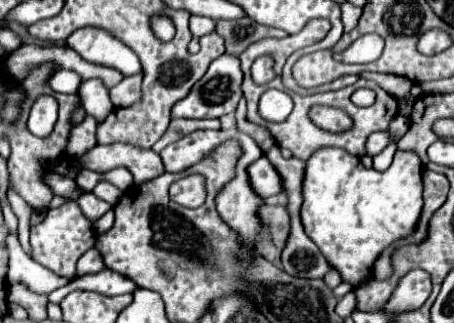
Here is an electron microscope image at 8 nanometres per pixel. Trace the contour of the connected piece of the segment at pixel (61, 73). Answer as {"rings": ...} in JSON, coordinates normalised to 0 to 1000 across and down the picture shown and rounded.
{"rings":[[[121,217],[117,235],[108,235],[104,266],[112,266],[117,285],[134,285],[134,291],[165,291],[174,272],[178,241],[156,223],[156,217]]]}

